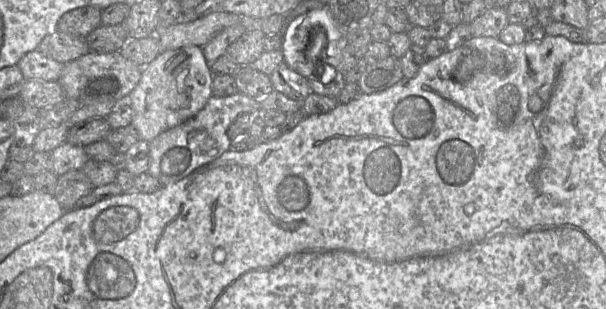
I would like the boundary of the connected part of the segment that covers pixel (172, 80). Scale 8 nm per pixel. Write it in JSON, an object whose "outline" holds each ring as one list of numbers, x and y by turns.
{"outline":[[187,46,161,52,142,67,140,80,128,94,132,127,141,141,150,142,162,132,195,116,212,94,213,72,200,46]]}

